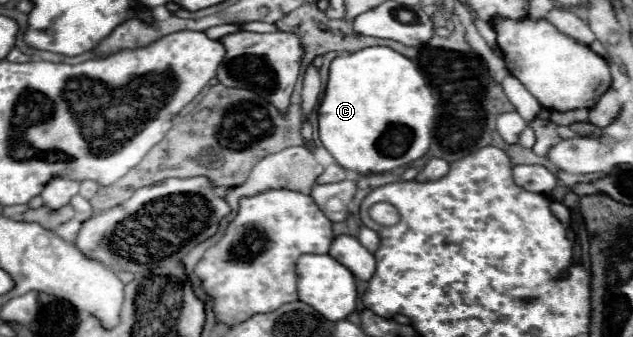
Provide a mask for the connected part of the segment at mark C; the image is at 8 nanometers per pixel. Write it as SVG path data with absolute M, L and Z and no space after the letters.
M366 47L330 63L328 85L318 107L318 137L348 171L378 175L426 155L436 99L416 65L390 47Z

